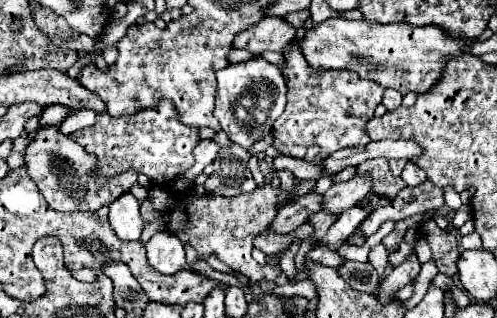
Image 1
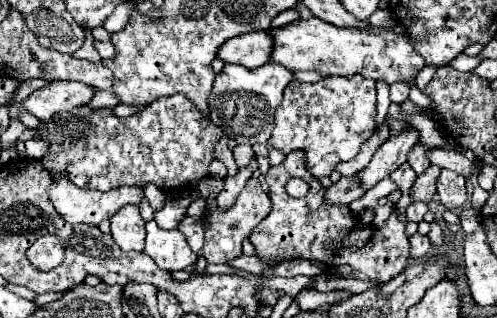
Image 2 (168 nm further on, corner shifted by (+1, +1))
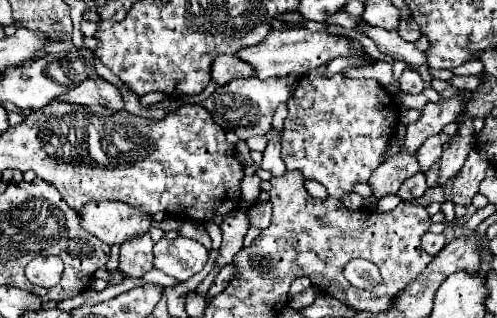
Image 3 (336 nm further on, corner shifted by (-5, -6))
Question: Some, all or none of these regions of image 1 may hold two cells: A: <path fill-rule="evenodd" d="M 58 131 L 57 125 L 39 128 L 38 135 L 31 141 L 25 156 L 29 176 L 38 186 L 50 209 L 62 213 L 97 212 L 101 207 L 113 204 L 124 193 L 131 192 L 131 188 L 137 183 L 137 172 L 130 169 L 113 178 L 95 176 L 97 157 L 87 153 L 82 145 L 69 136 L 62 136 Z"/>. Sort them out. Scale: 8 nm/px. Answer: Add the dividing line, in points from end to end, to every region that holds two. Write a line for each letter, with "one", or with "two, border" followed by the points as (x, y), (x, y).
A: one

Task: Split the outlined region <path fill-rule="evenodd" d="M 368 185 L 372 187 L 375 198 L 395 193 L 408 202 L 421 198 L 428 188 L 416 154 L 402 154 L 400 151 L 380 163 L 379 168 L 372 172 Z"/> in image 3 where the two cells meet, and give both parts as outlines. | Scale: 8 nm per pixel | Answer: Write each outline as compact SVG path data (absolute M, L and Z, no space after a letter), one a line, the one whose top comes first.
M400 151L391 157L387 157L379 168L372 172L368 185L372 187L375 198L384 197L387 194L397 193L403 181L417 173L422 173L416 154L402 154Z
M424 172L417 173L409 177L409 179L403 181L403 184L399 186L397 195L403 201L413 202L416 199L421 198L428 188Z

